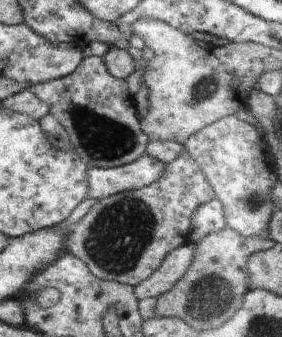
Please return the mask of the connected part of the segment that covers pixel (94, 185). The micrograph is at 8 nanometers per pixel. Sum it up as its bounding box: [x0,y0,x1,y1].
[89,154,165,199]

